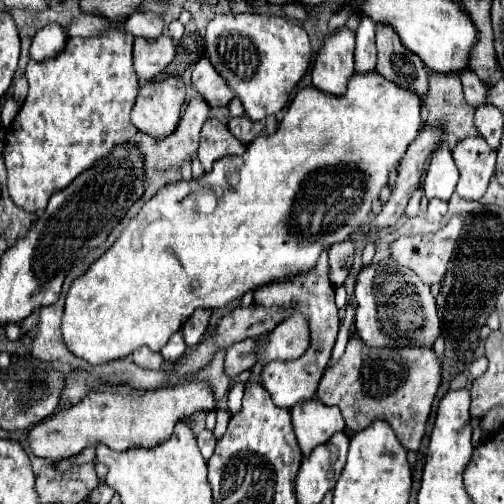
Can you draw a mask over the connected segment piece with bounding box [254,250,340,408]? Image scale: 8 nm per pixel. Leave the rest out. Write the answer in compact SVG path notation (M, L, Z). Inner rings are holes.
M324 250L318 258L318 264L302 274L302 276L288 276L286 280L276 280L274 284L264 284L262 288L254 290L254 302L262 304L266 308L278 306L278 308L292 308L298 314L304 314L310 322L310 348L306 354L298 360L274 360L268 362L262 370L262 384L270 392L276 406L292 408L294 404L302 400L312 400L318 388L318 382L322 378L322 372L328 366L328 360L332 356L332 348L338 334L338 308L334 304L334 288L328 280L328 252Z

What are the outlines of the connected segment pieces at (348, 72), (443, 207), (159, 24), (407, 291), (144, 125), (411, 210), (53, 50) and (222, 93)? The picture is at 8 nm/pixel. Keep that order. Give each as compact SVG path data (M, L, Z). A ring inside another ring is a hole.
M342 28L326 36L312 68L312 86L334 96L346 94L346 84L354 74L354 32Z
M430 200L428 202L428 220L432 222L440 222L444 216L446 216L446 210L448 210L448 204L444 200Z
M136 12L126 22L126 32L132 32L134 36L142 38L158 38L164 32L164 18L154 12Z
M394 260L364 266L356 280L356 334L366 346L432 346L440 334L436 300L418 274Z
M176 76L144 84L130 114L132 124L138 128L138 132L158 140L162 136L170 136L170 132L174 132L178 126L184 96L184 82Z
M420 186L420 188L416 188L416 192L412 194L412 198L410 198L410 202L408 202L406 216L416 216L416 214L420 212L420 200L422 200L422 196L424 196L424 190L422 190L422 186Z
M50 24L50 26L42 28L34 36L34 42L32 42L32 48L30 48L32 60L48 60L48 58L56 56L58 52L64 50L66 40L68 40L68 36L64 34L62 26Z
M206 56L200 58L198 64L194 66L192 86L202 94L202 98L212 108L228 106L230 100L234 98L234 92L230 92L230 86L226 84L226 80L222 80L222 76L218 76L218 72L210 64L210 60L206 60Z

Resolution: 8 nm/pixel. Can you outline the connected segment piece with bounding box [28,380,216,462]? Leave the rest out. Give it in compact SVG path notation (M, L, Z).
M180 382L174 386L160 386L156 390L146 390L138 396L120 394L112 390L90 392L90 396L82 398L72 408L60 410L52 414L48 420L32 426L28 440L30 450L38 458L46 458L52 462L68 460L80 454L86 446L106 444L112 450L130 450L130 448L156 448L172 436L174 424L184 422L196 412L214 412L216 400L212 396L212 388L206 382Z

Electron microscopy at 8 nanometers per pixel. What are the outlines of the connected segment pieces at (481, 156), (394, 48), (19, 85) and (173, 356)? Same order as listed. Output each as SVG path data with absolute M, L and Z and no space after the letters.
M470 136L452 148L452 156L460 170L456 194L466 200L480 200L494 174L496 152L482 136Z
M384 24L376 26L376 46L378 74L394 84L400 84L400 88L410 88L410 92L424 100L428 92L428 74L422 60L406 50L398 34Z
M23 75L19 80L17 80L13 85L13 96L16 98L18 104L22 105L26 99L28 93L28 82Z
M176 332L176 334L168 340L168 344L162 348L162 356L164 356L166 364L174 364L174 362L184 354L184 350L186 350L184 338L182 338L180 332Z

